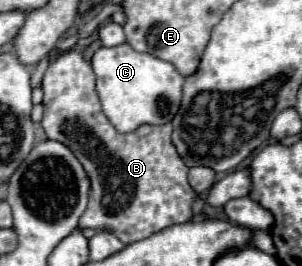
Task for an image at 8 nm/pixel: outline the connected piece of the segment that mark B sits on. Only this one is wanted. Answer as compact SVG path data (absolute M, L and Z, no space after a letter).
M76 50L62 52L48 64L42 90L44 118L40 124L46 138L68 146L90 178L90 200L80 218L80 228L106 230L130 244L166 226L192 220L190 206L196 192L190 188L188 168L170 140L170 124L142 124L134 132L120 134L100 108L90 62Z

